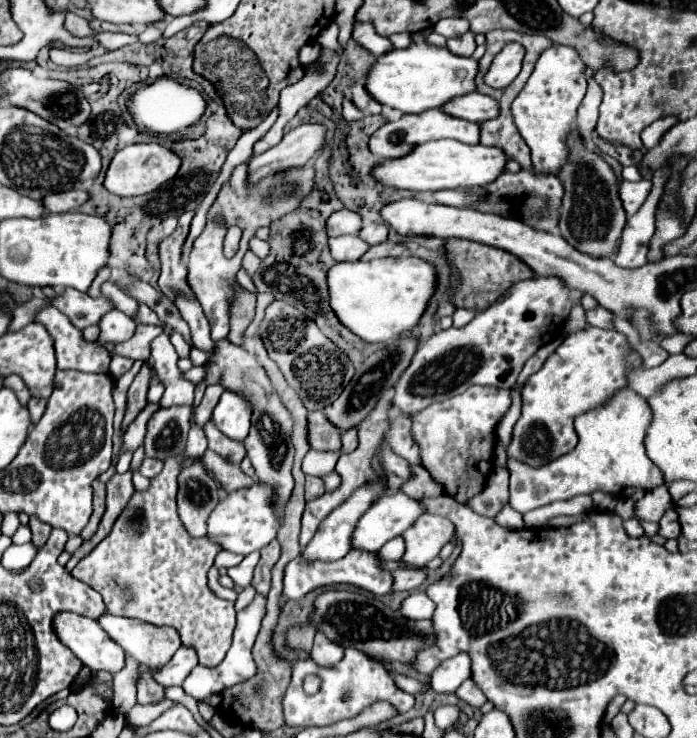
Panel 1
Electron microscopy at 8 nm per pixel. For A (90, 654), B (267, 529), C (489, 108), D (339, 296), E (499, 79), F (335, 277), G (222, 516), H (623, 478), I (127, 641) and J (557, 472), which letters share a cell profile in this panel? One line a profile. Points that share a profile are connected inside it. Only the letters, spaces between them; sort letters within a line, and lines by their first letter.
A
B G
C
D F
E
H J
I

